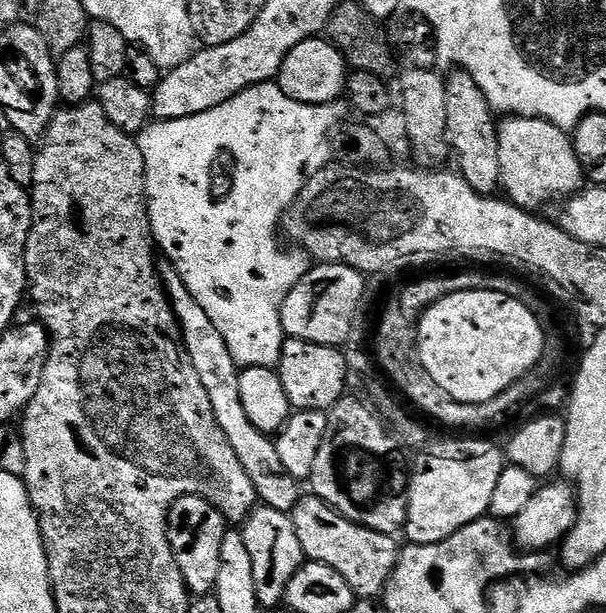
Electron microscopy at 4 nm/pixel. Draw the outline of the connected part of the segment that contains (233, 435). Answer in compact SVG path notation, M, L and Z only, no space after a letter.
M162 258L157 261L158 277L162 279L162 287L170 300L170 308L178 321L182 332L182 344L188 350L188 358L192 358L192 366L196 366L196 375L208 394L208 402L212 402L212 414L216 414L216 422L220 422L220 430L224 438L228 438L228 446L240 458L240 466L258 493L258 499L272 510L289 513L296 506L300 495L300 484L284 470L284 462L280 462L278 445L267 433L256 430L248 413L244 411L244 402L240 402L240 365L232 358L232 350L228 350L228 342L224 342L224 334L216 330L216 322L208 318L208 313L192 294L188 294L188 286L180 278L170 261Z

